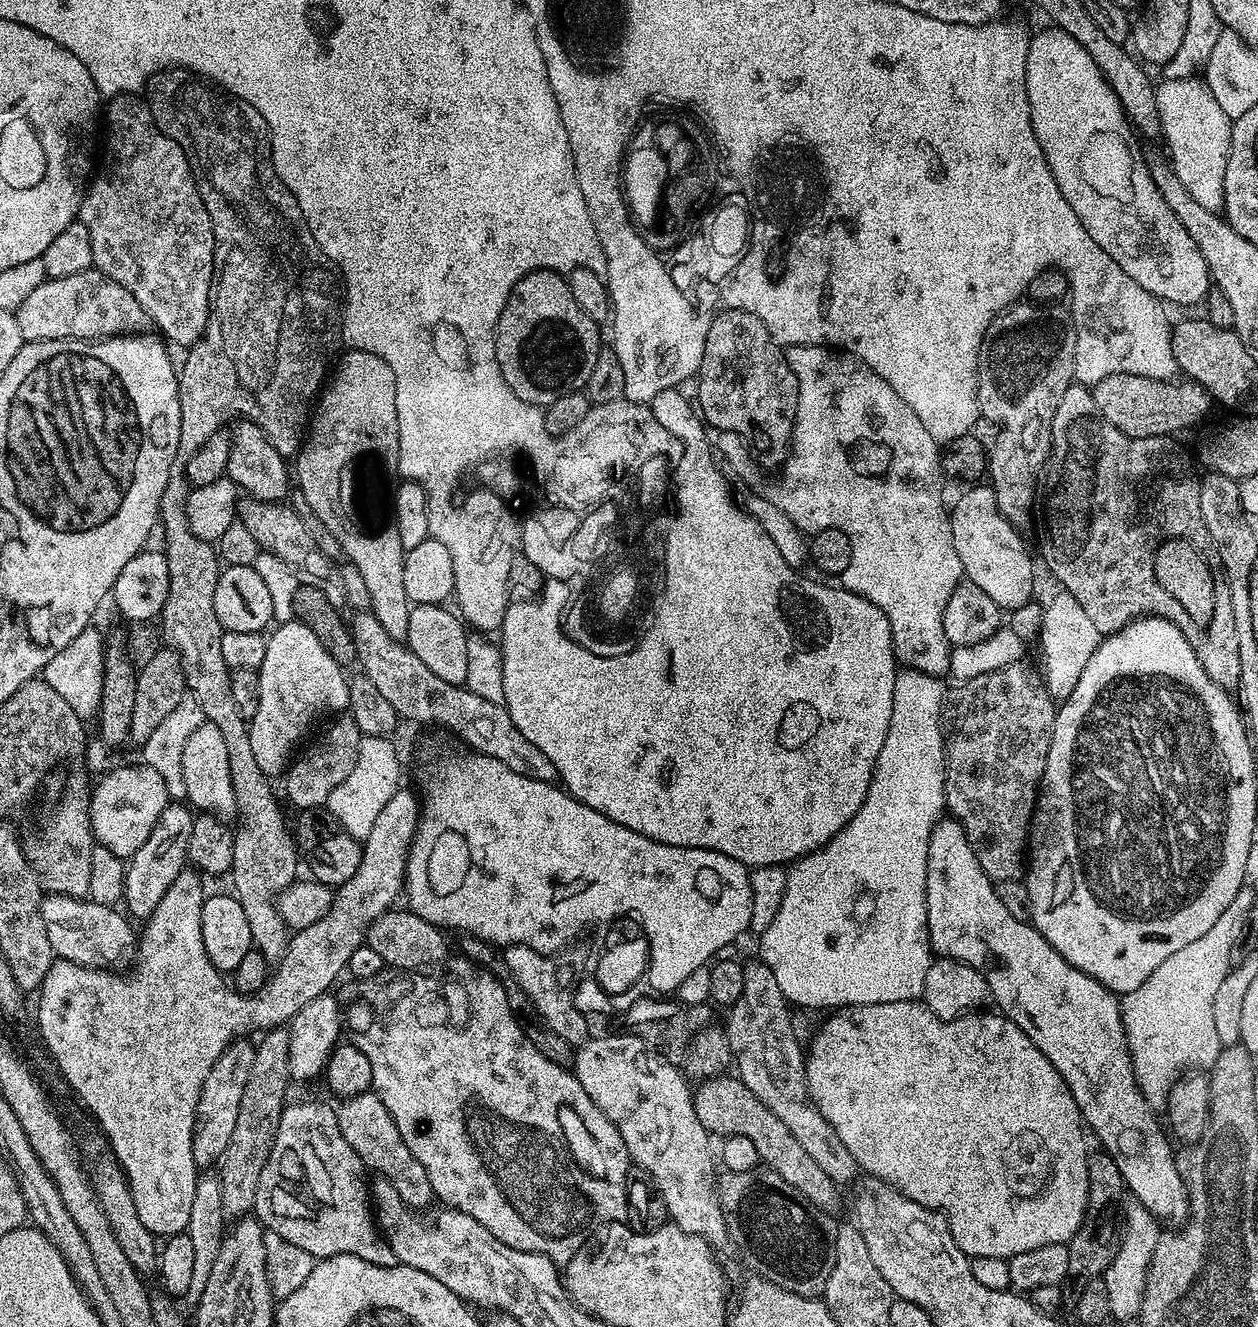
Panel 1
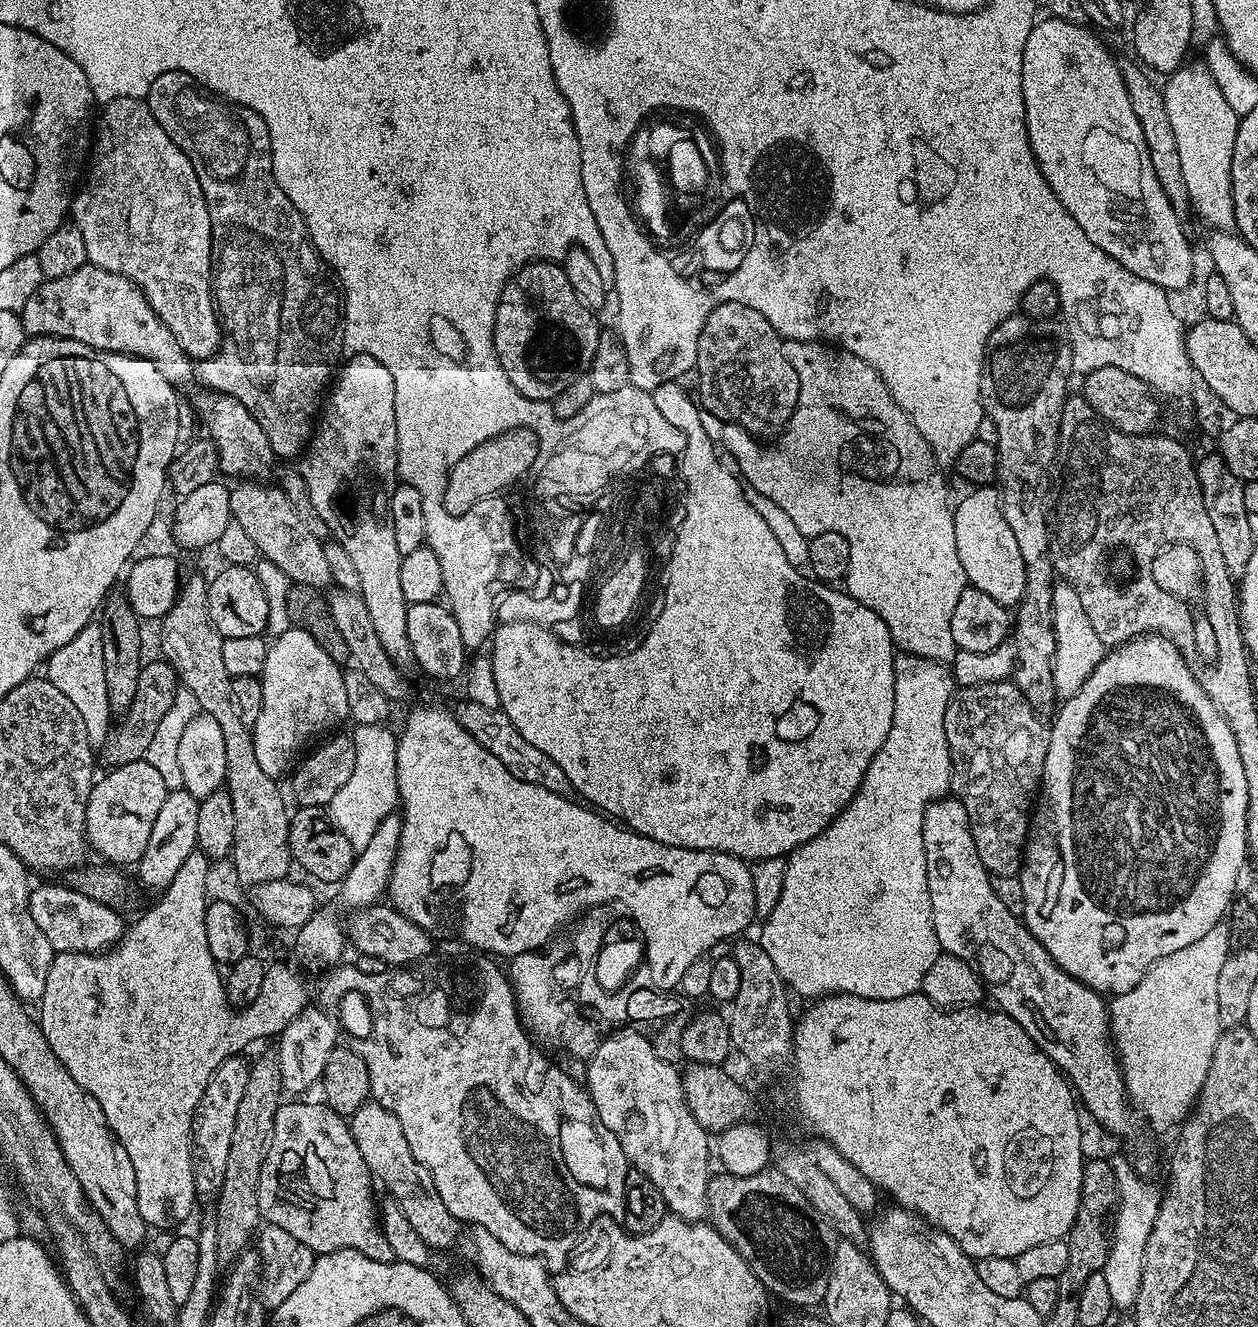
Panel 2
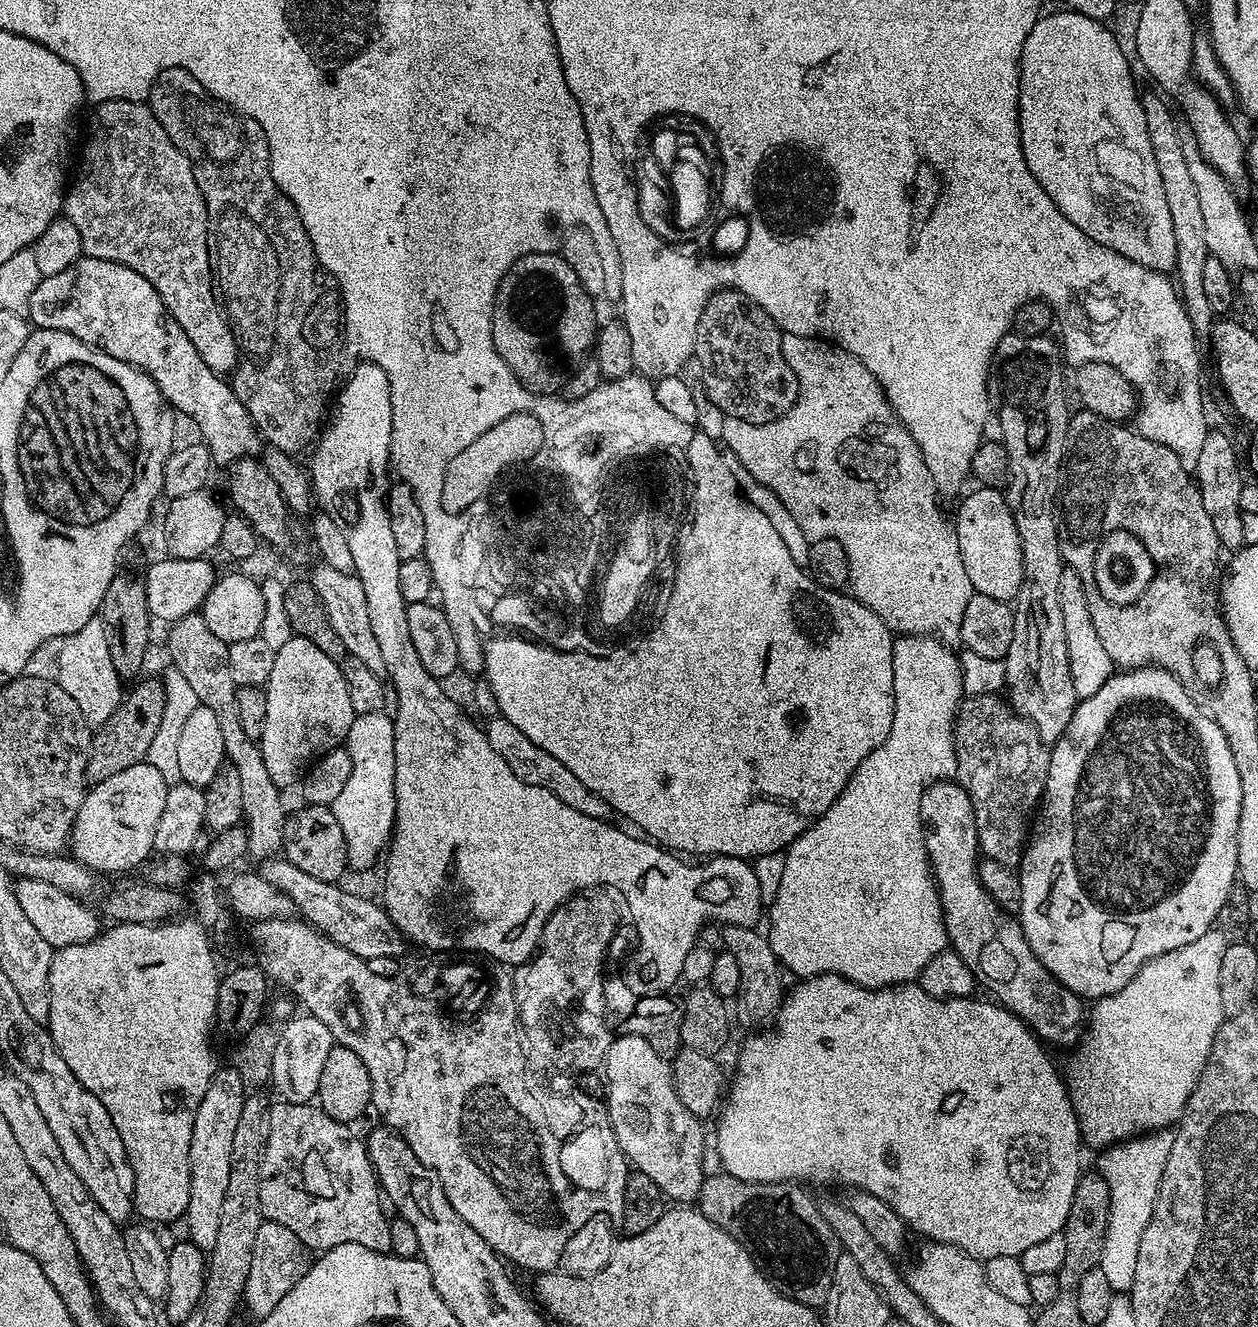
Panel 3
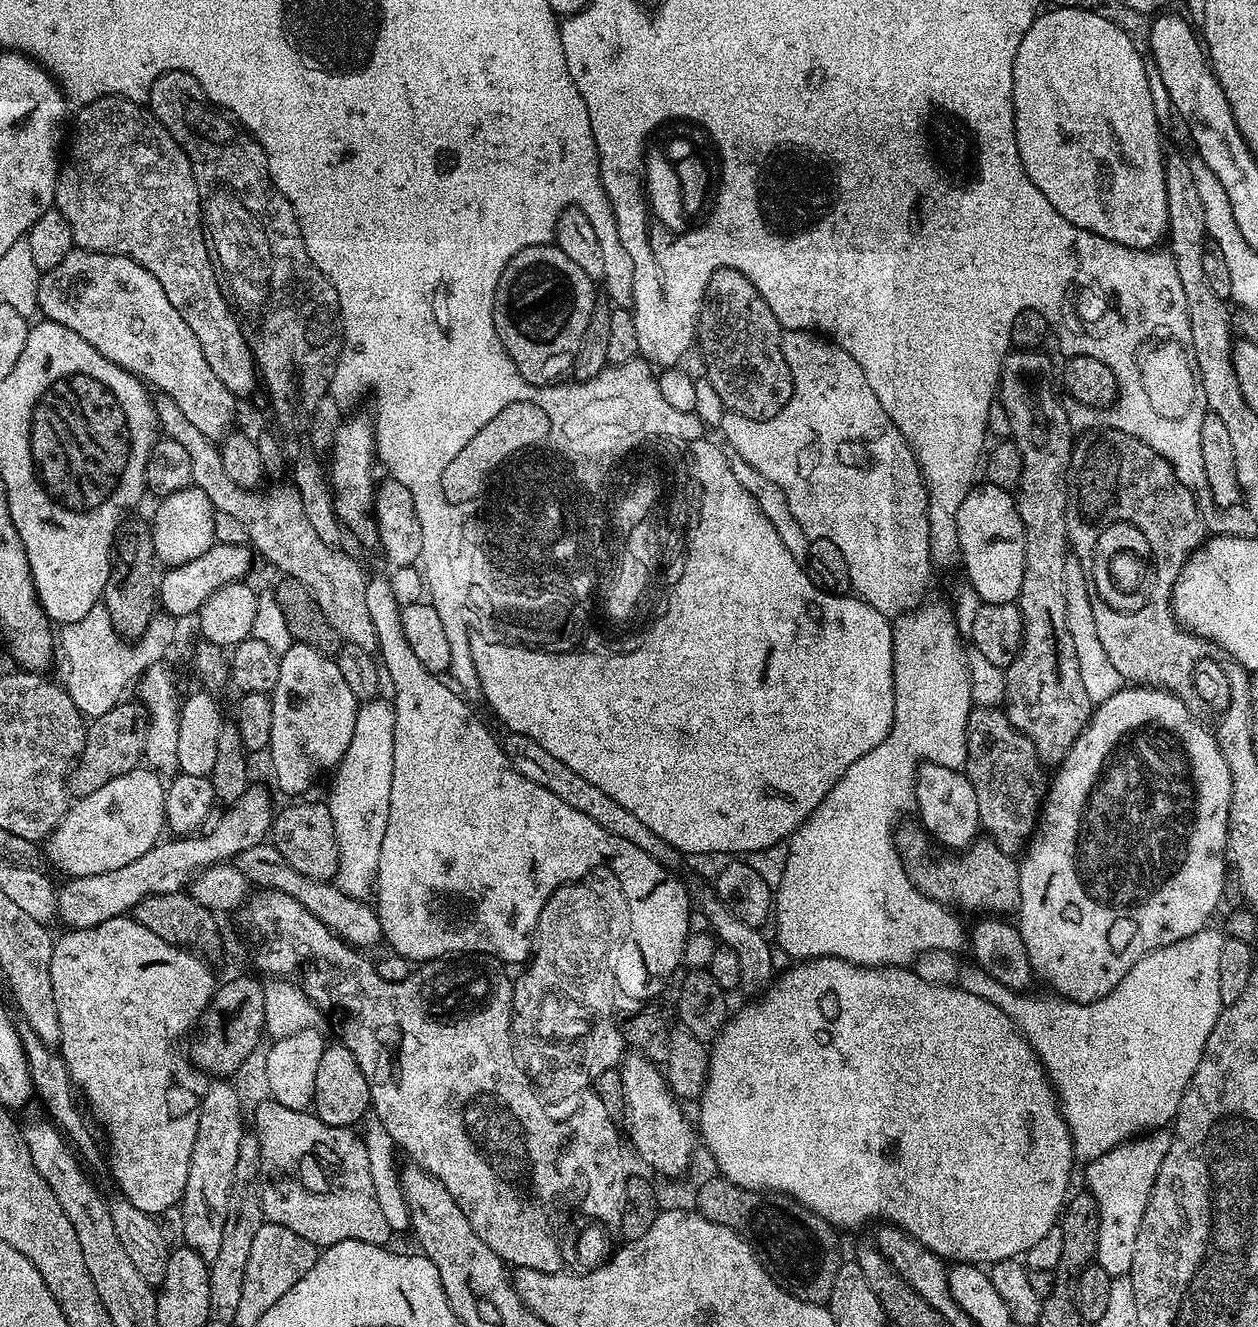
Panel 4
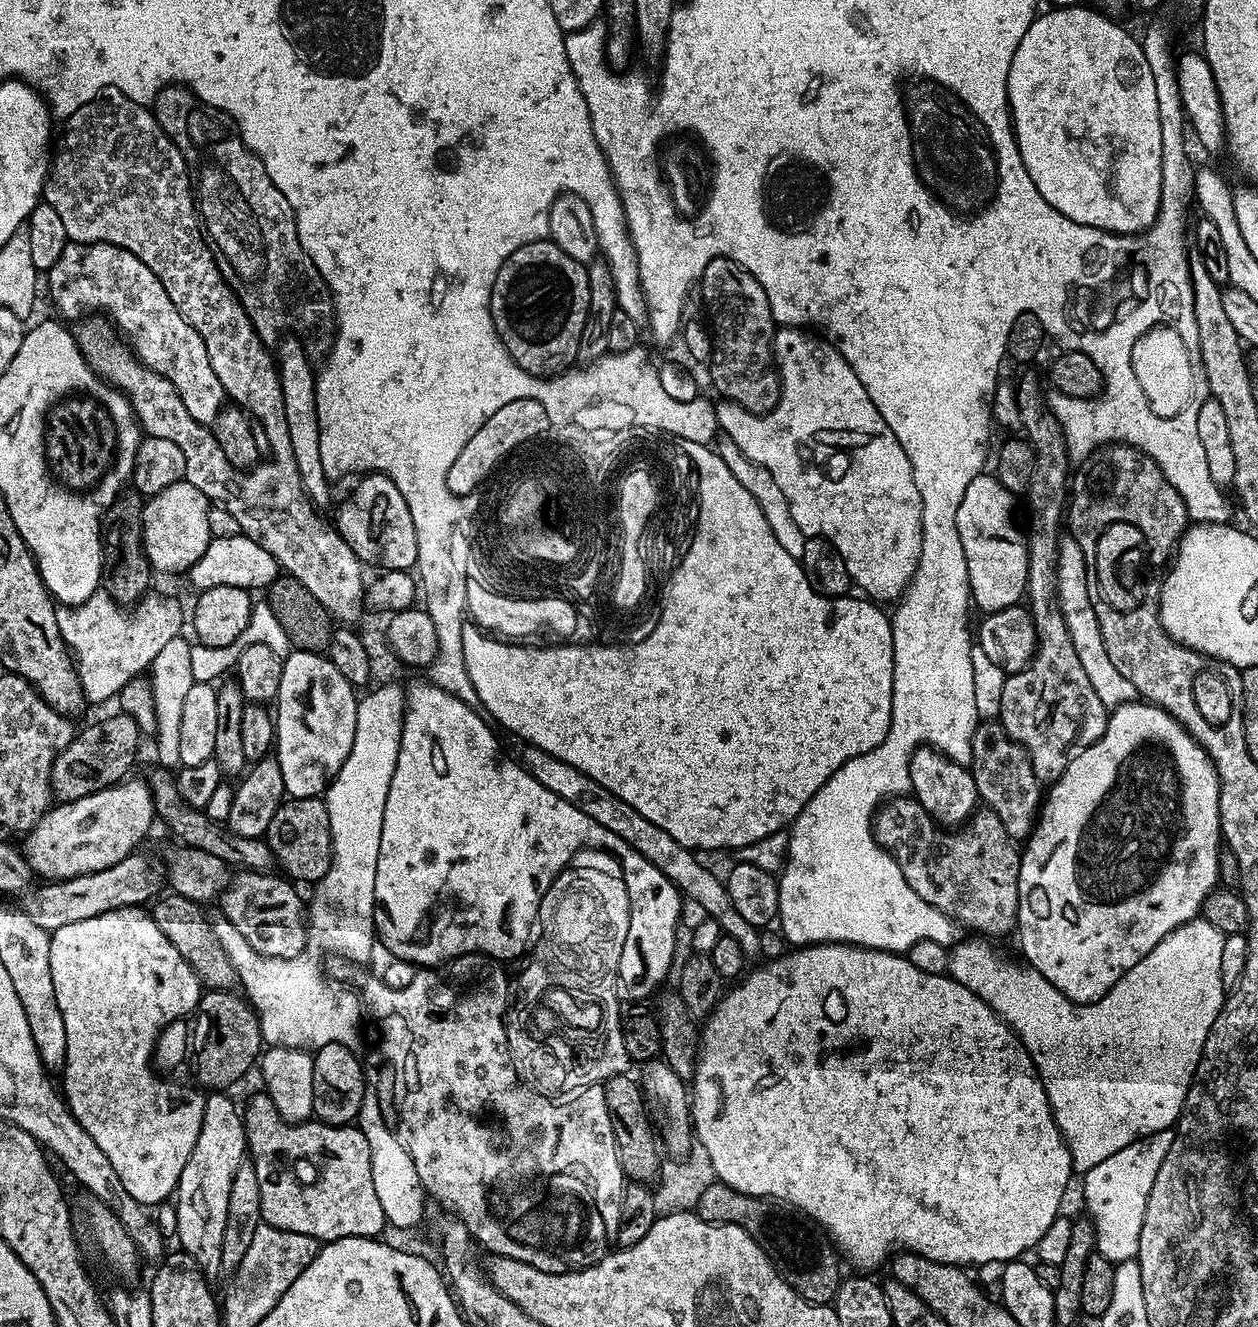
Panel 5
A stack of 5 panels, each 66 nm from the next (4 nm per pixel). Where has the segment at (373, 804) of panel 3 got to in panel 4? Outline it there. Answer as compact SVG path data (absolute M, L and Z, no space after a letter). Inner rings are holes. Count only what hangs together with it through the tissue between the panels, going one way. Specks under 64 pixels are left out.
M384 698L361 703L356 710L354 738L344 759L335 769L336 781L332 784L332 793L326 797L330 818L334 818L334 830L338 838L338 870L334 877L337 888L358 900L367 901L370 889L376 882L378 858L382 851L382 837L386 835L386 822L390 814L390 782L394 774L394 714L395 707Z

